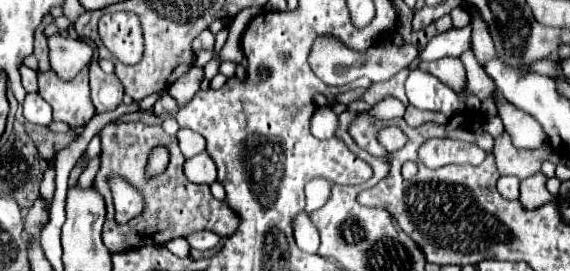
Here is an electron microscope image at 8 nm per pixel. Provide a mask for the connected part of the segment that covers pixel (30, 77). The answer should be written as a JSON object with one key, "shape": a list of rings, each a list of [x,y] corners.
{"shape":[[[20,66],[20,74],[22,74],[22,86],[26,88],[26,92],[38,92],[38,74],[36,70],[28,68],[28,66]]]}

